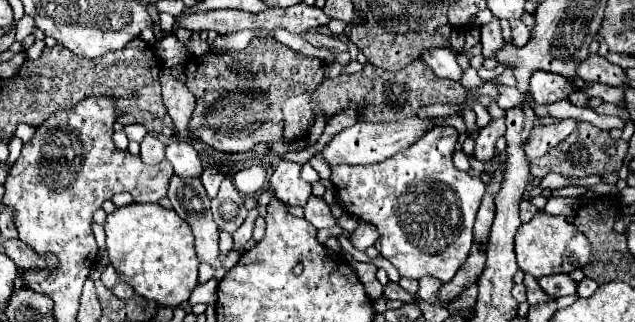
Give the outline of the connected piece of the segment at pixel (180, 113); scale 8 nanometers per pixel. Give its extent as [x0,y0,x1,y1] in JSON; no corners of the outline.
[160,70,196,138]

